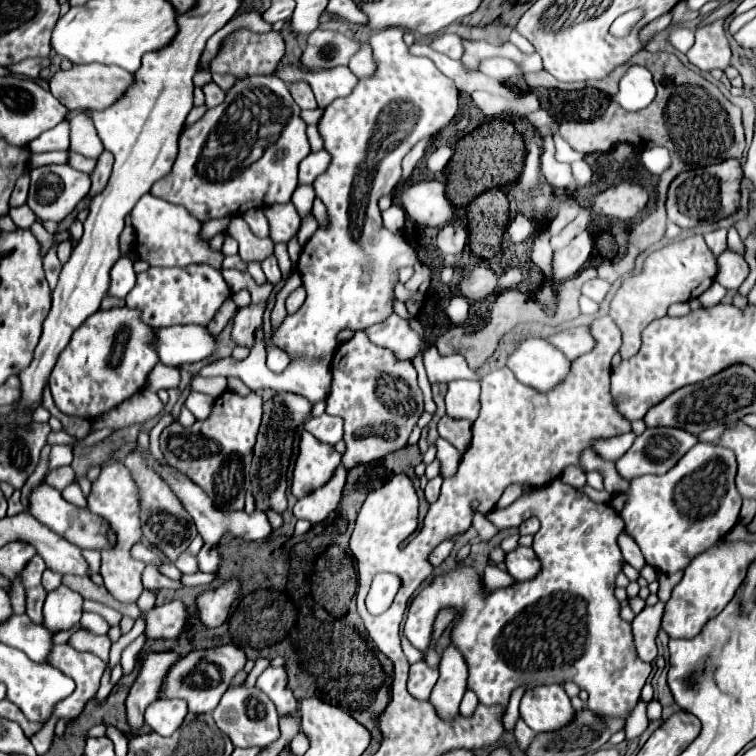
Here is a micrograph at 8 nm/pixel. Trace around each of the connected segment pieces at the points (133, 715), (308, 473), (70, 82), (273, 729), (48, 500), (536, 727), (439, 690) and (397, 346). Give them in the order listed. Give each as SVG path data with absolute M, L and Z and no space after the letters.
M147 653L141 659L137 659L137 677L129 689L129 697L125 701L127 707L127 725L131 727L131 733L127 733L127 739L133 739L139 729L143 729L145 709L157 699L157 691L161 687L161 679L165 675L165 669L169 669L179 659L177 653Z
M303 431L299 457L293 471L291 493L297 499L313 493L315 489L331 481L337 467L341 467L341 453L337 453L333 445L321 443L319 439Z
M73 65L69 71L57 71L51 79L49 79L49 87L51 93L61 99L61 103L73 111L103 111L107 107L111 107L113 103L117 103L127 89L135 83L133 73L123 71L121 67L107 67L107 65Z
M239 685L239 687L227 689L213 711L213 719L217 727L233 741L235 747L267 747L269 743L275 743L281 737L277 709L273 707L273 703L265 693L257 691L257 687L247 689Z
M47 483L43 485L37 485L33 491L31 491L31 497L29 497L29 513L45 523L51 531L55 531L57 535L61 535L63 539L71 541L73 545L77 545L79 549L93 549L93 551L105 551L105 549L111 549L115 543L117 543L117 537L113 535L109 523L105 519L101 519L99 515L91 513L87 507L79 509L71 503L67 503L61 493L53 487L49 487Z
M561 685L527 691L521 699L521 717L535 733L553 733L573 723L575 709Z
M449 645L443 651L439 665L439 679L429 697L429 703L435 707L441 719L453 721L457 717L459 703L465 693L465 679L467 679L465 659L461 651L457 651L457 647Z
M393 313L393 317L385 319L385 323L377 323L373 327L363 329L371 343L379 347L391 349L401 359L413 359L421 351L421 339L411 329L411 325Z

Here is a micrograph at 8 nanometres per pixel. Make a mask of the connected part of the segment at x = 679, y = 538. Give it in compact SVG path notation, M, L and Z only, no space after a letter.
M697 443L669 473L665 475L643 475L629 481L627 501L619 511L625 521L625 533L635 539L641 547L647 565L661 573L675 573L685 569L691 559L713 547L719 539L723 539L739 521L741 509L741 493L735 485L737 461L735 453L723 445L715 443Z

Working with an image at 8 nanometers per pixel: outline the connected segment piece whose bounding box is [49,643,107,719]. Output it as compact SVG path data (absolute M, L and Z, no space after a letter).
M67 643L53 647L53 655L49 657L49 663L59 671L63 671L65 675L69 675L77 685L73 695L69 695L69 699L57 703L57 711L55 711L57 717L73 719L83 711L85 703L95 697L107 663L93 653L75 651Z

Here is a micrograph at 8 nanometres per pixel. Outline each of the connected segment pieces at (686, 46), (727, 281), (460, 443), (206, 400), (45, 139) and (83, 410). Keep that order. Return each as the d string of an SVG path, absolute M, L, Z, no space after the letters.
M685 27L676 28L669 33L669 39L673 47L677 47L680 52L686 53L694 44L694 31L689 31Z
M725 251L719 259L717 259L717 263L719 263L719 267L721 267L721 271L719 271L719 275L717 275L717 283L721 283L725 289L733 289L733 291L737 291L739 287L741 287L741 283L747 279L747 275L749 275L749 265L747 265L747 261L741 257L741 255L737 255L737 253L733 253L733 251Z
M445 415L439 421L439 436L448 440L463 455L471 441L471 425L466 419L451 419Z
M193 391L185 401L185 407L195 415L197 421L207 419L211 415L213 405L215 405L215 397L211 397L207 393L197 393L197 391Z
M67 121L45 131L41 137L37 137L29 143L29 149L35 153L67 151L67 147L69 147L69 123Z
M113 307L93 313L79 329L75 329L51 373L49 389L57 409L65 415L93 421L139 393L145 387L151 369L159 363L153 347L155 343L155 327L141 319L141 311Z

